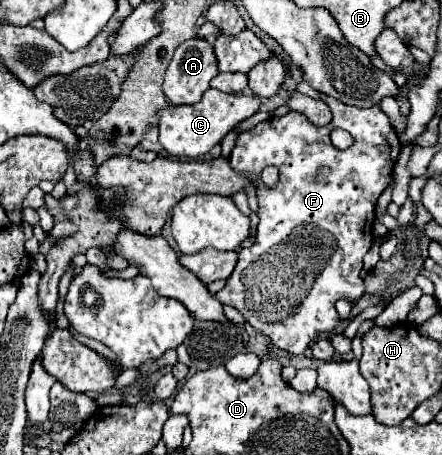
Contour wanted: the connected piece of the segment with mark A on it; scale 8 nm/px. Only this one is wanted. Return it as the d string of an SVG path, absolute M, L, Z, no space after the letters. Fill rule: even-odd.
M199 37L189 39L175 49L173 61L169 63L167 73L165 73L163 93L171 105L193 105L209 89L209 81L217 73L219 73L219 69L217 69L217 59L215 59L213 47L205 39L199 39Z

